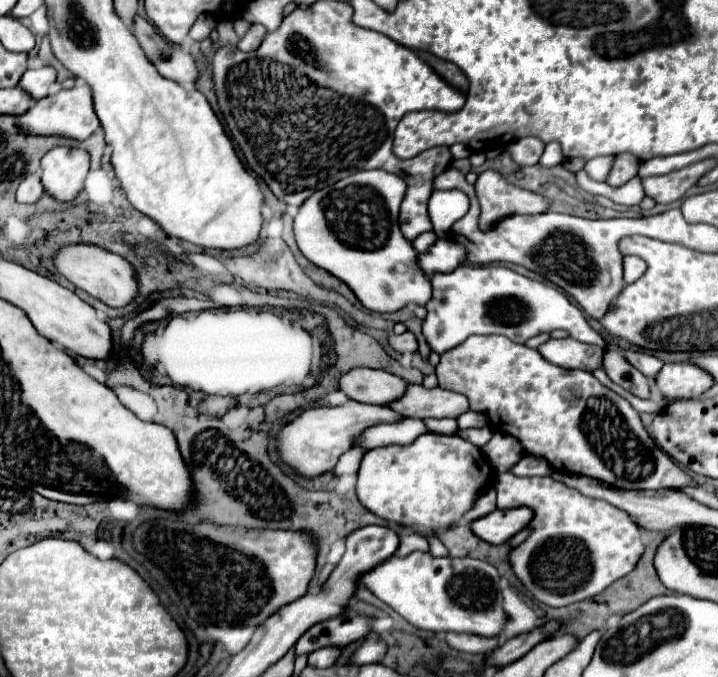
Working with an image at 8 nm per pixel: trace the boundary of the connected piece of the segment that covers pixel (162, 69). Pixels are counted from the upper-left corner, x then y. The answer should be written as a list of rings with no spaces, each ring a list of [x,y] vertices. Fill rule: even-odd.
[[[142,15],[134,17],[132,29],[134,37],[140,43],[140,49],[160,75],[164,75],[166,79],[174,79],[184,87],[190,87],[196,81],[198,71],[190,53],[186,53],[180,45],[170,45],[168,39],[164,39],[162,33]]]

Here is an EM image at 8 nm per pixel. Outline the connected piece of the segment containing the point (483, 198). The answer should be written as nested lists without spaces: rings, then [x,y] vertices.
[[[484,171],[476,181],[476,197],[480,203],[480,231],[490,231],[494,225],[512,215],[544,213],[548,201],[542,195],[530,193],[508,183],[496,171]]]

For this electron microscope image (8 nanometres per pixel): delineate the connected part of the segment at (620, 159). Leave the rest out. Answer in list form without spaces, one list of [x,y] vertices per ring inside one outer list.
[[[617,155],[614,158],[614,167],[608,175],[606,183],[612,187],[618,187],[638,175],[640,161],[634,155]]]

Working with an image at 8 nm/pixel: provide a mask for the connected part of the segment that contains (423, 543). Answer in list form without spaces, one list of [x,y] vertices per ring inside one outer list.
[[[408,535],[400,539],[400,547],[396,551],[396,555],[410,555],[414,551],[428,551],[428,539],[422,535]]]

